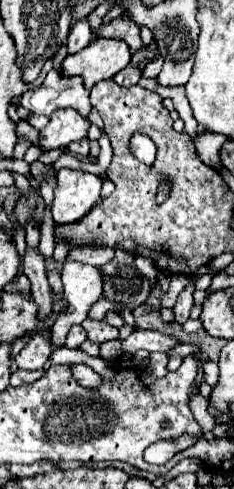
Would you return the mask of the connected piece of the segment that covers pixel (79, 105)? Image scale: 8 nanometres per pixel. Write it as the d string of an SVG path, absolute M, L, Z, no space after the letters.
M49 70L39 88L31 88L23 94L21 106L31 114L51 116L59 108L75 108L83 118L89 118L91 102L89 90L79 78L59 76L57 70Z

